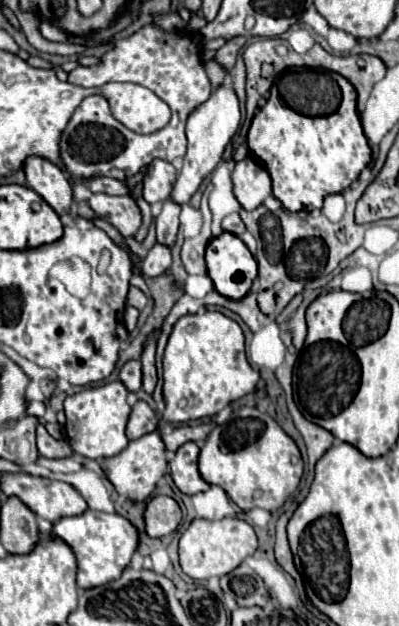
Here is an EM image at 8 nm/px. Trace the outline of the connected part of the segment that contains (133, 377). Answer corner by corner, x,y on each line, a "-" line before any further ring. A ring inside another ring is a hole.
133,359
133,361
127,361
121,371
119,371
119,377
121,381
125,383
125,387
129,391
139,391
141,389
141,361
139,359

